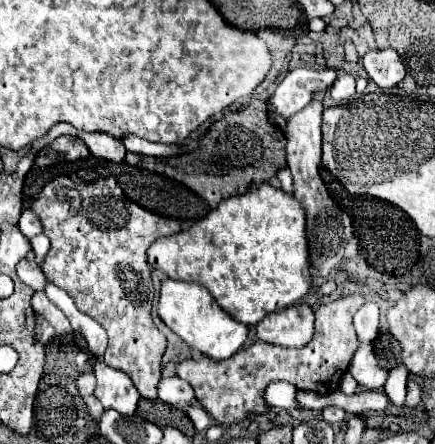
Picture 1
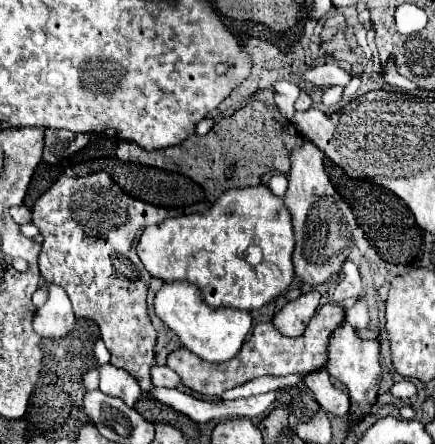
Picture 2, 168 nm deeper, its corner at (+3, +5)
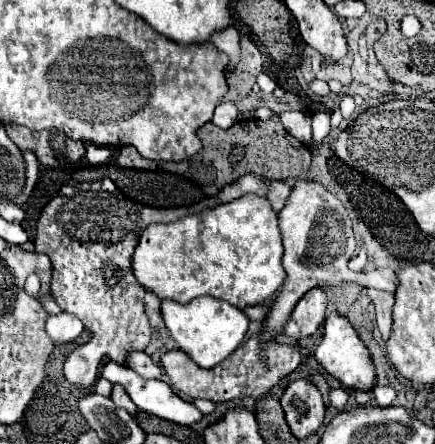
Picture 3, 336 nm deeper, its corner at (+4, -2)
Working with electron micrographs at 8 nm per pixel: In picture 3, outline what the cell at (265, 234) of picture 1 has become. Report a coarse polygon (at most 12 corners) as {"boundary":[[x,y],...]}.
{"boundary":[[244,194],[150,224],[132,270],[160,300],[262,304],[276,212]]}

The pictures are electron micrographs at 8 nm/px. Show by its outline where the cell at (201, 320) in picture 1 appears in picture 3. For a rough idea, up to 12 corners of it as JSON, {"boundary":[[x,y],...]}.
{"boundary":[[162,300],[180,350],[202,368],[228,358],[248,332],[224,300]]}

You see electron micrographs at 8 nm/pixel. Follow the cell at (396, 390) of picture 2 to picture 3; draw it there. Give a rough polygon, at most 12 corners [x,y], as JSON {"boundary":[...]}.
{"boundary":[[374,386],[372,396],[378,406],[392,406],[396,390],[392,386]]}

